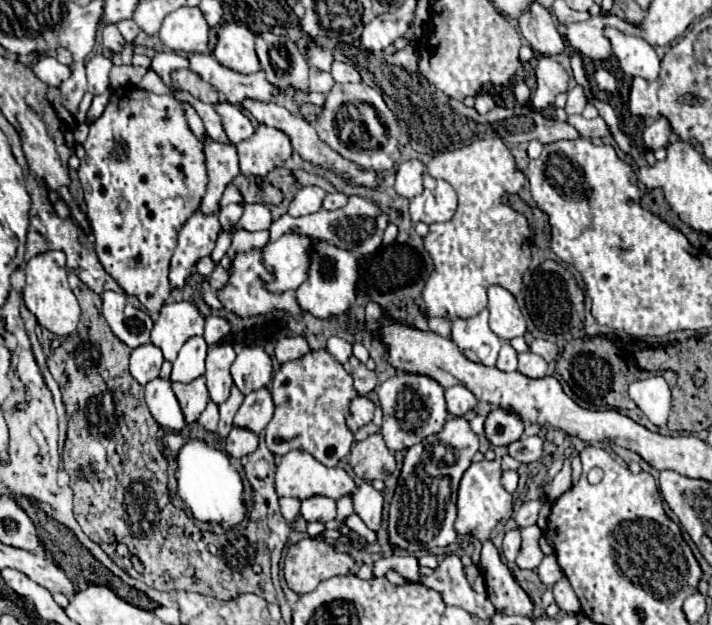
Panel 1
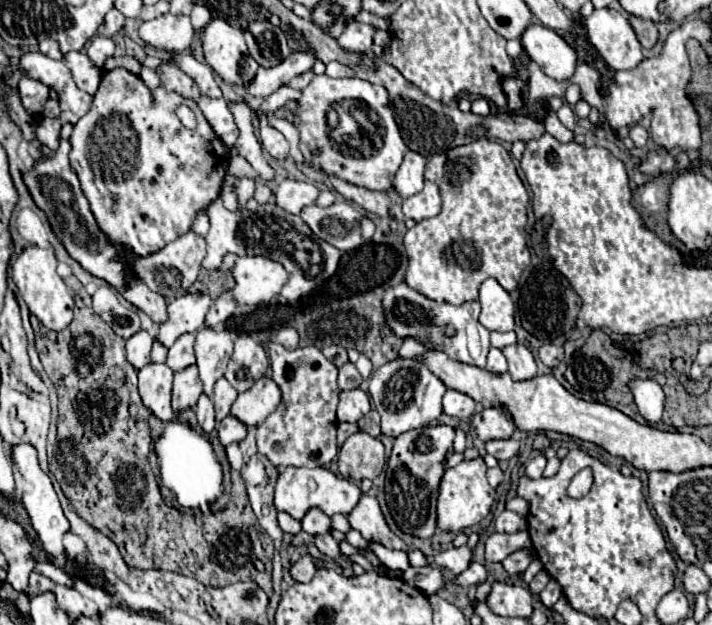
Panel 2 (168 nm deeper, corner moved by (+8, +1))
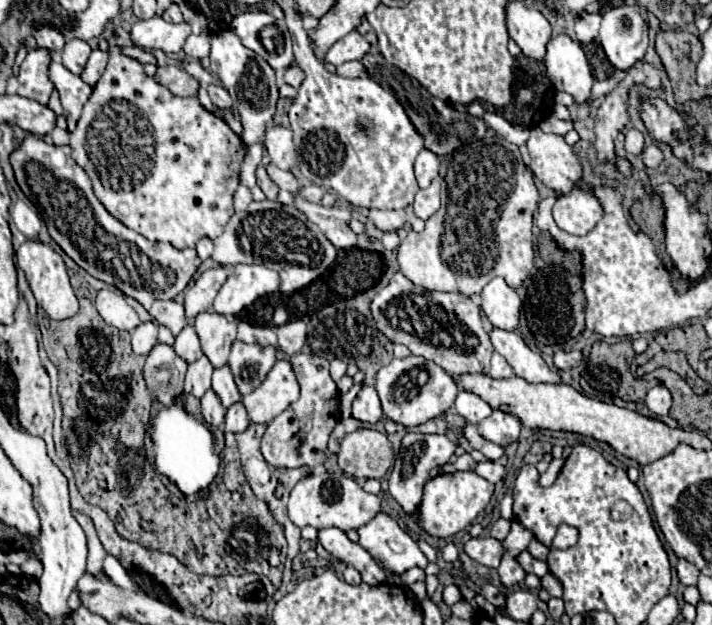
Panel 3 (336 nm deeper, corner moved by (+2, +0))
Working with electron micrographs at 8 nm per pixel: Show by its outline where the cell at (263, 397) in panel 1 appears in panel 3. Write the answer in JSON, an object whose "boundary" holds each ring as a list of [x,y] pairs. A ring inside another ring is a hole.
{"boundary":[[[287,359],[275,363],[267,379],[249,395],[243,397],[249,419],[253,423],[269,423],[299,399],[299,383]]]}

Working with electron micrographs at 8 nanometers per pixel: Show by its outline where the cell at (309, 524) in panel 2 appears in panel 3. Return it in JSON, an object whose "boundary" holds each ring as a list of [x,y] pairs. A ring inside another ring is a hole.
{"boundary":[[[335,527],[321,529],[319,531],[319,543],[337,559],[341,559],[347,565],[353,565],[365,583],[379,585],[385,583],[387,575],[385,571],[377,565],[377,561],[363,549],[359,543],[353,543],[347,539],[347,535]]]}

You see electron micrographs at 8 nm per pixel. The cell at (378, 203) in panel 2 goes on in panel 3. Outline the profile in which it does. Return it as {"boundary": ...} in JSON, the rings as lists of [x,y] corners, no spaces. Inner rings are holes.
{"boundary":[[[371,209],[369,219],[381,231],[397,231],[397,229],[401,229],[405,225],[405,211],[403,209],[399,209],[399,211]]]}

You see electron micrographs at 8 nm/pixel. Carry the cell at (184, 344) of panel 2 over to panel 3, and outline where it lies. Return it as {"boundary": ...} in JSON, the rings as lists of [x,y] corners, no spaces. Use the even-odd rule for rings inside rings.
{"boundary":[[[187,325],[177,337],[175,337],[175,351],[179,357],[183,357],[187,363],[193,363],[195,359],[203,357],[199,337],[195,333],[193,325]]]}

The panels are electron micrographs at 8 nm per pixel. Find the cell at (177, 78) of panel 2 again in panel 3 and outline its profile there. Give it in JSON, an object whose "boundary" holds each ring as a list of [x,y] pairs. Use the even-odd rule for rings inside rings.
{"boundary":[[[171,65],[157,67],[157,73],[153,75],[153,79],[163,87],[167,87],[177,97],[197,95],[197,89],[199,89],[199,81],[191,77],[183,67],[171,67]]]}

